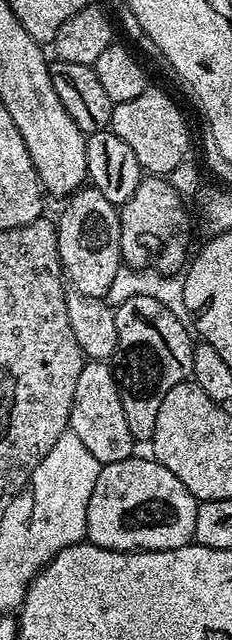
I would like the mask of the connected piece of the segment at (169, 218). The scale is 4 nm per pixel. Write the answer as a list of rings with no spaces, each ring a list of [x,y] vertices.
[[[148,175],[138,183],[128,202],[119,206],[120,255],[127,268],[155,271],[160,275],[172,275],[185,268],[190,257],[188,248],[192,245],[192,217],[180,201],[183,201],[182,195],[171,180]]]

